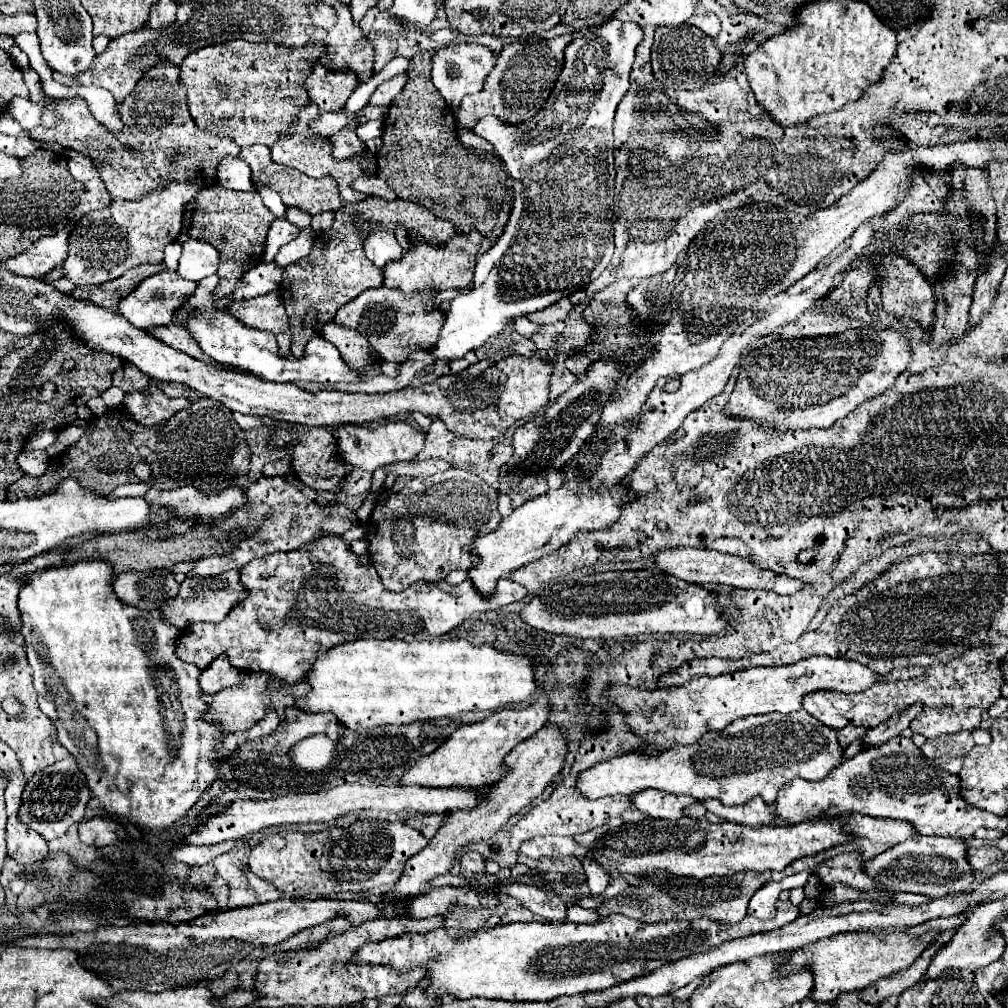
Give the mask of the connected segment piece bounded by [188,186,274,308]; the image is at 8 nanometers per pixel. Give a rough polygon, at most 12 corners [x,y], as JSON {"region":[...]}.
{"region":[[198,192],[190,238],[220,252],[218,308],[262,260],[274,214],[258,194]]}

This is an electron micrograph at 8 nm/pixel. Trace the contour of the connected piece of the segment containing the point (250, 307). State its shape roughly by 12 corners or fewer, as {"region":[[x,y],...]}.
{"region":[[264,294],[226,310],[242,324],[272,332],[278,354],[290,356],[282,298]]}

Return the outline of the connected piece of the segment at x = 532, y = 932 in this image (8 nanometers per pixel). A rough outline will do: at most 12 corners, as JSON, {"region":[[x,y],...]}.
{"region":[[770,920],[514,922],[364,944],[424,994],[548,1002],[604,990]]}

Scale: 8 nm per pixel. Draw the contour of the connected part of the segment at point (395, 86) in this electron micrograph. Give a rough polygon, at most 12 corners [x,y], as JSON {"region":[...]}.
{"region":[[406,74],[382,82],[370,104],[388,108],[404,90]]}

